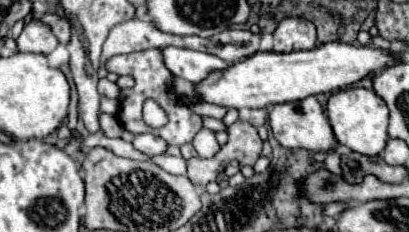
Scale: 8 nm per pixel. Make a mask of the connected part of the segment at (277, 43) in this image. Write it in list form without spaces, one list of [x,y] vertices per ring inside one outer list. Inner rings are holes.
[[[286,18],[274,32],[274,52],[310,50],[316,46],[316,28],[304,18]]]

